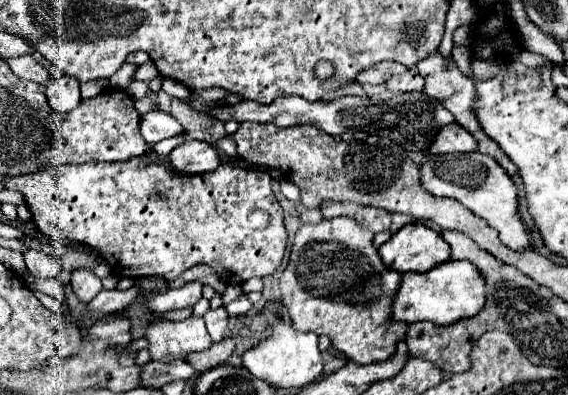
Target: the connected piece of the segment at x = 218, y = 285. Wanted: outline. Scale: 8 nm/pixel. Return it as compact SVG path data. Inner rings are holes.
M194 265L194 267L186 269L182 275L178 275L178 277L172 279L172 281L168 281L168 287L182 287L182 285L186 285L188 281L208 283L208 285L212 285L214 291L218 291L218 293L224 293L224 287L226 287L226 283L218 277L218 273L216 273L212 267L208 267L208 265Z

